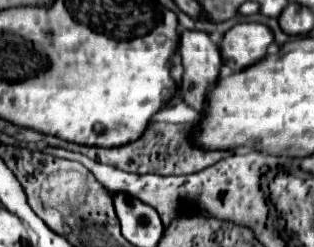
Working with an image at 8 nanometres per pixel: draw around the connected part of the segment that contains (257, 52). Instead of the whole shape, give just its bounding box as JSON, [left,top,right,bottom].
[221,23,275,71]

